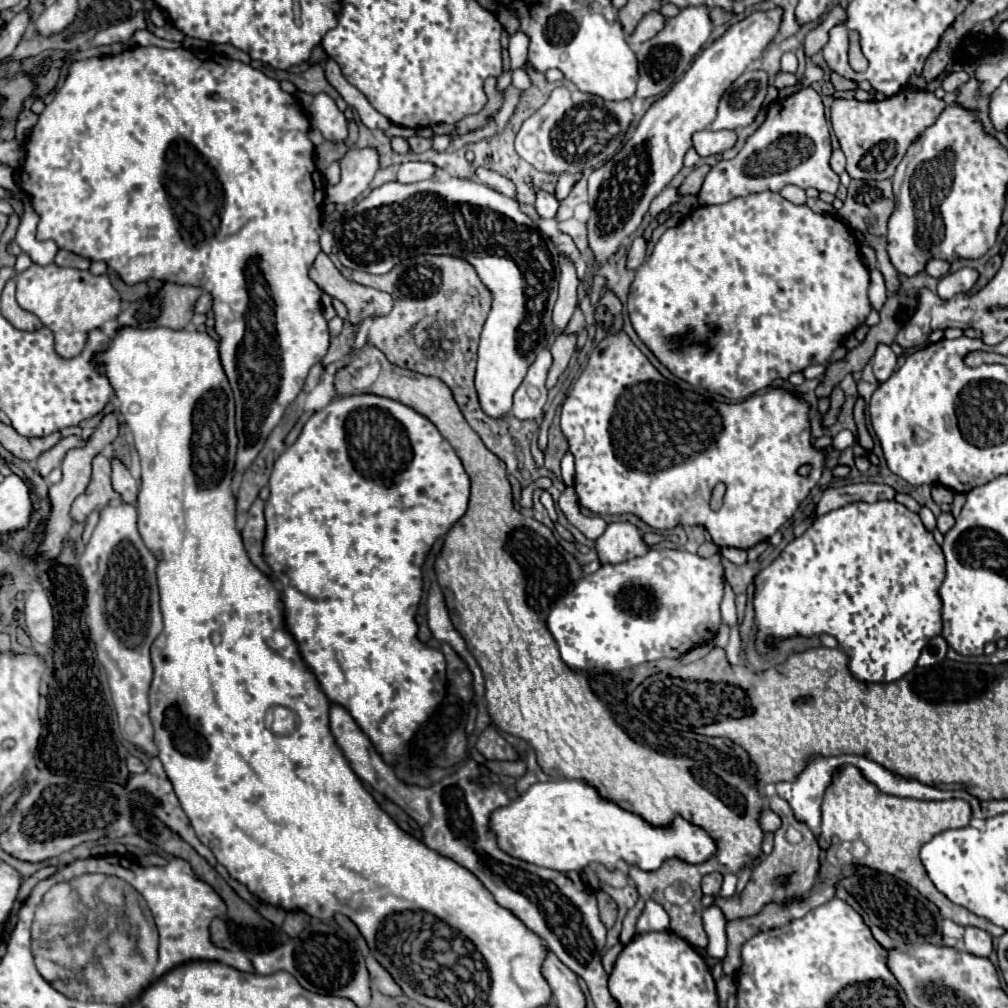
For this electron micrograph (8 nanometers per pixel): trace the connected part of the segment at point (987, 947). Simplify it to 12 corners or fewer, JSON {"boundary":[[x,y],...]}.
{"boundary":[[966,927],[962,947],[976,957],[992,953],[992,937]]}

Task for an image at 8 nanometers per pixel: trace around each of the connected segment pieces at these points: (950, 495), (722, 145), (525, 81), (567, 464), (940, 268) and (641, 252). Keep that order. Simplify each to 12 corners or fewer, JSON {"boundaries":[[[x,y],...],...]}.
{"boundaries":[[[932,487],[932,499],[938,505],[952,505],[954,491]],[[734,131],[692,135],[700,157],[718,155],[736,143]],[[526,69],[512,71],[512,85],[528,89],[532,85]],[[574,455],[562,459],[562,479],[568,487],[574,483]],[[930,259],[926,273],[940,279],[950,271],[948,261]],[[636,237],[626,267],[636,271],[646,259],[646,241]]]}

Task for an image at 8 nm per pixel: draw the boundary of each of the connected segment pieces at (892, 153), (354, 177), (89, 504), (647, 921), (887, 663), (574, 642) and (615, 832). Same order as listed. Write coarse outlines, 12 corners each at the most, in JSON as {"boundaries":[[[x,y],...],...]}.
{"boundaries":[[[932,91],[834,99],[852,179],[890,179],[942,113]],[[350,149],[325,202],[356,201],[378,171],[374,149]],[[94,457],[88,489],[72,503],[72,517],[86,521],[120,495],[110,483],[110,459]],[[652,899],[636,923],[638,933],[668,929],[668,913]],[[850,503],[754,577],[754,643],[832,635],[862,683],[942,633],[916,513]],[[650,549],[548,615],[562,661],[680,659],[722,627],[722,555]],[[570,779],[492,813],[508,855],[562,873],[658,871],[718,851]]]}

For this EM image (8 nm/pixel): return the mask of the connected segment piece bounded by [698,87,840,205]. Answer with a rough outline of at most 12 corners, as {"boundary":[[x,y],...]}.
{"boundary":[[806,87],[768,105],[700,205],[788,183],[836,195],[830,127]]}

